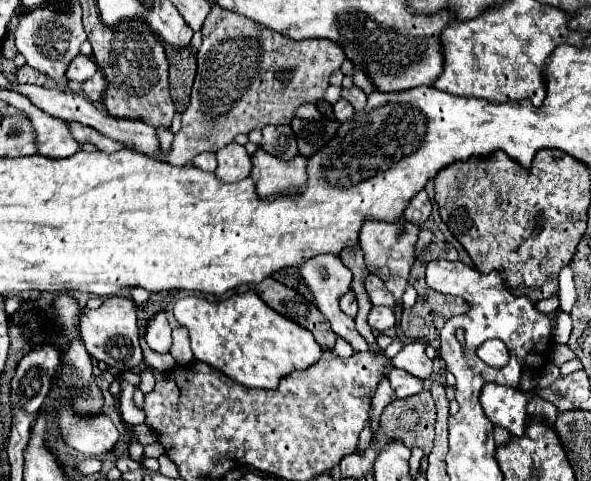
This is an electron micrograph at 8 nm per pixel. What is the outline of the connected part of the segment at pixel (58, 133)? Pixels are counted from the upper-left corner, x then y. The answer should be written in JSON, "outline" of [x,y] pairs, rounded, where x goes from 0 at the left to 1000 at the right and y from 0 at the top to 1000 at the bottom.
{"outline":[[[39,222],[32,231],[39,231],[59,264],[63,318],[69,318],[76,326],[90,326],[90,331],[107,331],[107,326],[120,326],[124,318],[134,314],[134,297],[124,289],[113,252],[76,239],[63,222],[56,222],[56,227],[59,231],[46,231]]]}

